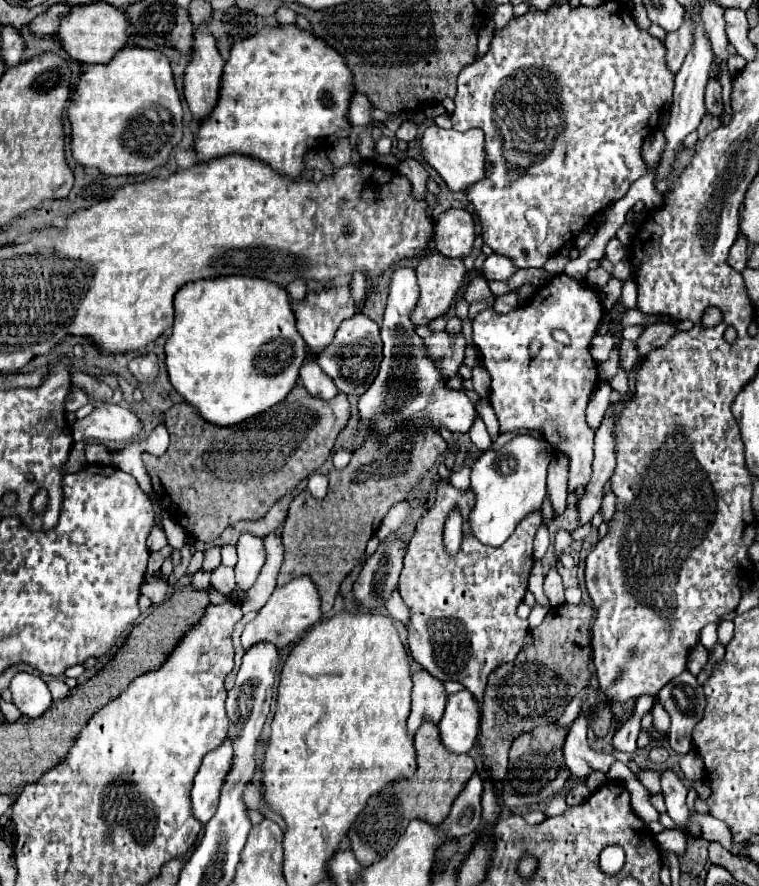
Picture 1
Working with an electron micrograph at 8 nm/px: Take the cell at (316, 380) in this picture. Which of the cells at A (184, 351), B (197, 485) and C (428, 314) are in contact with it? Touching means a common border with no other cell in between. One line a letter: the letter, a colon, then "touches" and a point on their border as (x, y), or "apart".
A: touches (299, 370)
B: touches (316, 396)
C: apart

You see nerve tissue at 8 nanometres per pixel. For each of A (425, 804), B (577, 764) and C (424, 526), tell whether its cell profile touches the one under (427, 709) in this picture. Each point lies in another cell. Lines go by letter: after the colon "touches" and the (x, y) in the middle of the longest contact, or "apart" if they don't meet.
A: touches (424, 722)
B: apart
C: touches (433, 675)

